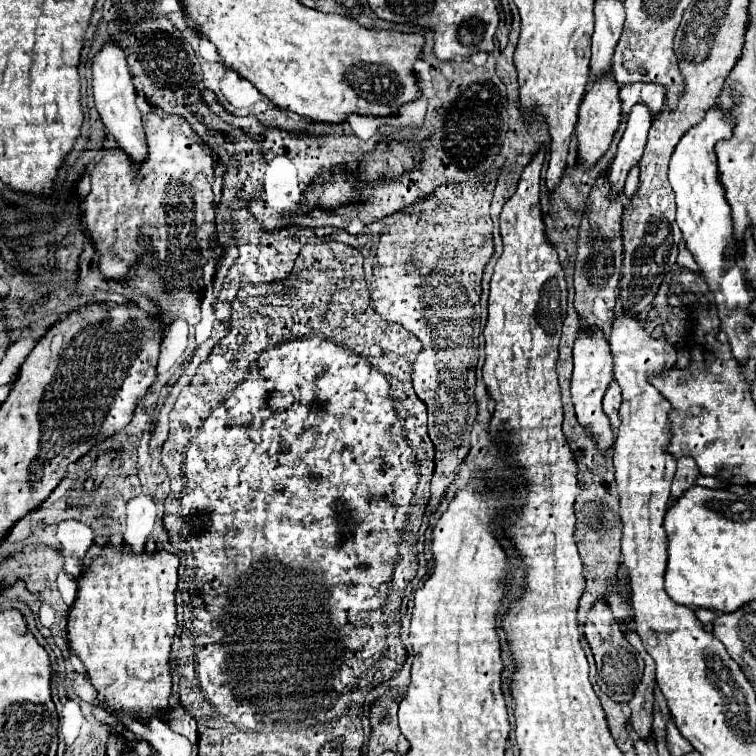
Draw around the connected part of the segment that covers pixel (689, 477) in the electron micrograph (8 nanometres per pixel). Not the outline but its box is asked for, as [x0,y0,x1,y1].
[669,457,699,507]

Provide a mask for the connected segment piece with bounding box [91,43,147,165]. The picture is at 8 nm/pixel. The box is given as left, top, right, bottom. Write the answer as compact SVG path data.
M107 43L93 61L93 93L95 93L95 107L101 115L101 121L109 129L109 133L115 137L117 147L127 153L131 163L141 165L147 157L147 143L145 133L141 127L141 113L135 105L135 87L131 83L131 73L127 69L125 55L117 43Z

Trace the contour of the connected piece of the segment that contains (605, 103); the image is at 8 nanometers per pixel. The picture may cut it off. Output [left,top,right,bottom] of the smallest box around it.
[577,75,621,169]

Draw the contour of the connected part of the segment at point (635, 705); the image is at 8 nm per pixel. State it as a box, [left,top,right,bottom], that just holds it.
[627,633,655,739]

